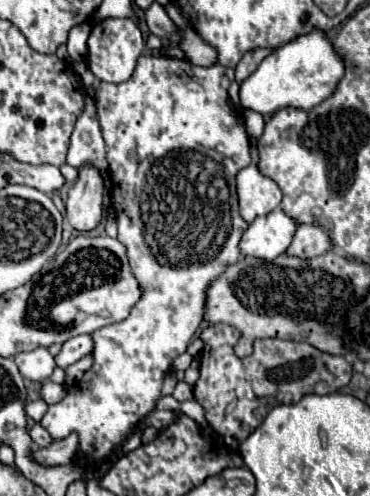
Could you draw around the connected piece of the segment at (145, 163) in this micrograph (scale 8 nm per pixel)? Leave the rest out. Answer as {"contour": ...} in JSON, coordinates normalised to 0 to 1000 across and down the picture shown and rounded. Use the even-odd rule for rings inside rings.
{"contour":[[[384,111],[346,163],[314,171],[270,163],[259,171],[265,240],[286,280],[286,321],[308,369],[303,397],[319,486],[346,506],[357,550],[378,563],[389,595],[330,651],[286,655],[249,671],[254,732],[243,748],[227,752],[211,780],[195,780],[168,808],[135,817],[108,849],[146,889],[178,885],[200,869],[216,877],[211,917],[232,925],[232,933],[222,933],[227,942],[292,925],[335,893],[346,873],[422,821],[449,752],[470,724],[503,712],[546,647],[562,571],[654,518],[643,490],[670,462],[670,450],[643,429],[638,349],[670,337],[681,317],[659,244],[638,224],[605,216],[605,192],[616,192],[627,163],[632,139],[589,127],[573,135],[530,135],[508,119]],[[557,300],[616,313],[632,329],[589,329],[557,317]]]}

